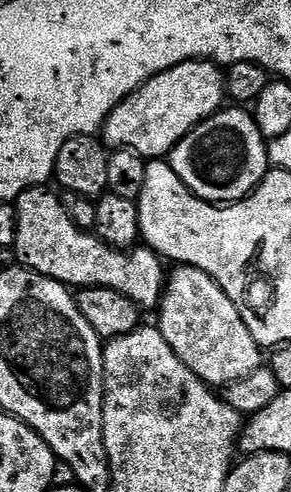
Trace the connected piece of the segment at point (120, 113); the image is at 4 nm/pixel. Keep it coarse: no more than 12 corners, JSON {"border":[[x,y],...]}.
{"border":[[194,60],[148,78],[103,141],[168,156],[227,102],[227,74]]}

